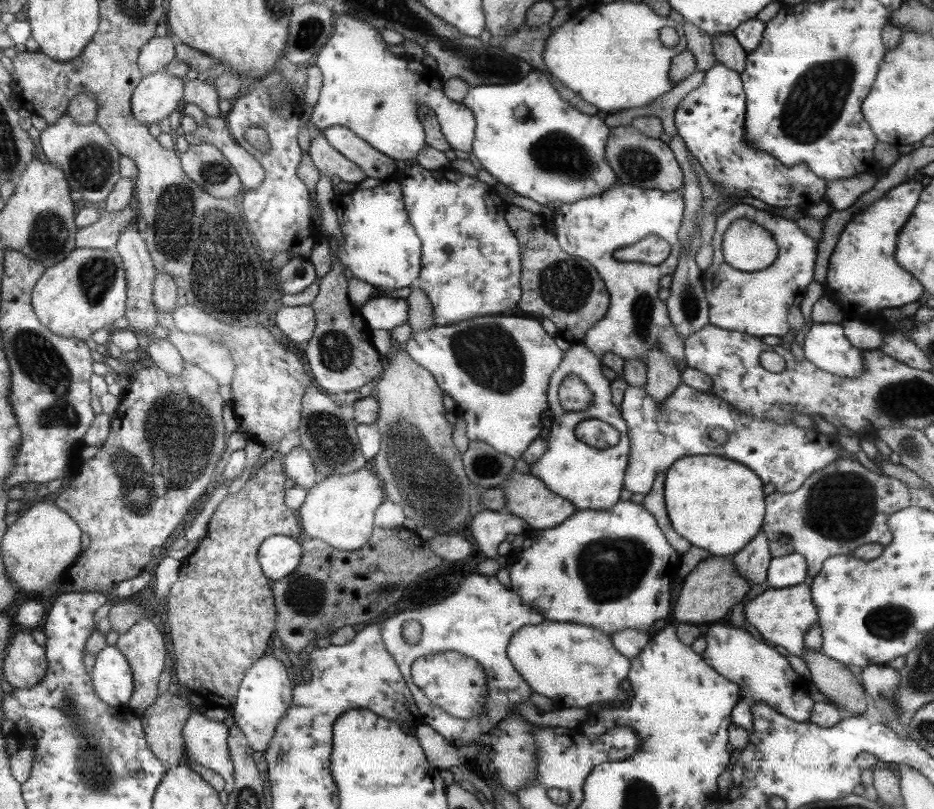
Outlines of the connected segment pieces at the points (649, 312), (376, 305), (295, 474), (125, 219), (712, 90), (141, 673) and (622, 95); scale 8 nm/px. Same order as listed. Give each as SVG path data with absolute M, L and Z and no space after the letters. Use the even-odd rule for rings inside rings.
M617 184L597 196L583 198L572 204L563 203L555 210L555 214L552 214L551 228L560 241L561 249L592 263L597 275L604 280L604 286L611 296L605 316L588 330L584 340L581 341L597 358L601 358L604 352L611 352L623 362L639 359L645 364L647 354L655 345L659 345L660 349L676 364L681 363L683 367L687 367L684 362L683 338L680 338L675 327L672 326L672 321L668 317L667 304L657 298L659 279L673 273L681 253L681 242L677 234L684 222L684 204L684 196L681 196L677 190L669 192ZM648 234L657 235L670 244L670 253L661 264L651 266L649 263L623 262L616 257L618 249L635 245L637 239L647 237Z
M377 294L358 309L361 318L374 329L390 331L408 320L408 302L389 294Z
M300 445L279 457L279 461L283 465L284 474L287 474L293 480L293 484L299 488L303 487L308 491L319 480L308 452Z
M136 200L125 211L105 212L99 222L78 229L76 245L81 248L115 249L126 224L135 221L138 215Z
M717 63L704 72L699 88L677 103L674 127L687 151L699 161L705 177L719 187L720 194L732 198L747 194L771 207L795 206L807 210L827 201L827 182L817 178L805 166L784 166L773 156L757 151L744 134L746 95L740 74Z
M139 620L126 634L121 635L116 642L117 649L125 655L134 672L136 690L129 708L132 714L143 715L150 706L157 703L160 696L161 674L169 667L167 650L163 634L159 632L157 624L151 620Z
M617 1L607 4L596 2L578 10L565 6L563 9L555 10L547 23L550 36L547 37L545 50L542 52L542 61L547 72L545 75L549 78L551 74L552 78L559 80L563 86L579 94L587 104L593 104L597 110L607 115L643 106L672 89L675 84L669 77L672 58L687 48L683 26L669 17L658 15L641 1ZM665 26L671 26L678 33L678 43L671 48L666 47L659 38L659 29Z

